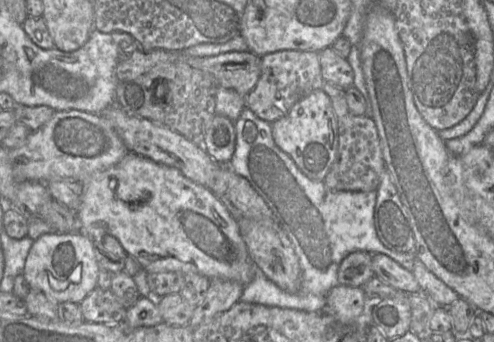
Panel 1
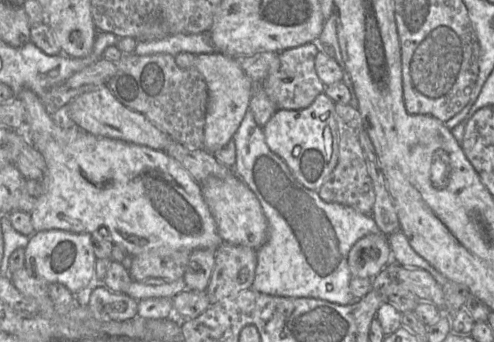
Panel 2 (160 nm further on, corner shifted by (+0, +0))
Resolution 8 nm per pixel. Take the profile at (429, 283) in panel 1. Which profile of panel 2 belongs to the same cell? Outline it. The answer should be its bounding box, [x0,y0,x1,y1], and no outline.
[388,231,449,286]

